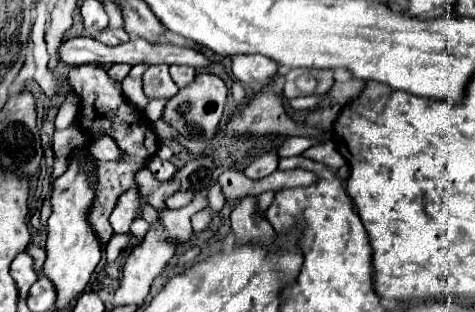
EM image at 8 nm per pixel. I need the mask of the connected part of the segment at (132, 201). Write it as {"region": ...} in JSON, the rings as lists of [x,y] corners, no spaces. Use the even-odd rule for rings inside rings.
{"region":[[[127,189],[117,199],[117,205],[115,205],[115,209],[113,209],[111,217],[109,217],[113,231],[115,233],[129,233],[129,225],[131,225],[131,221],[137,215],[141,215],[149,223],[155,223],[157,221],[155,209],[149,203],[145,203],[135,189]]]}

